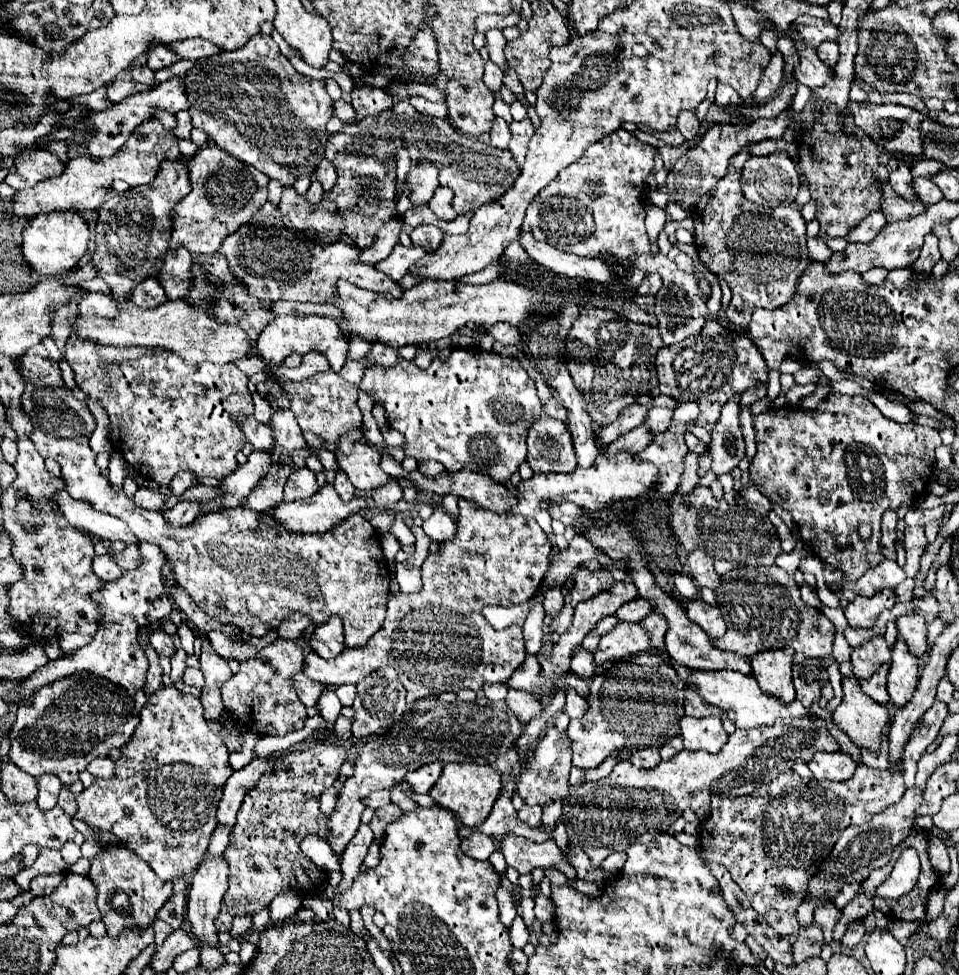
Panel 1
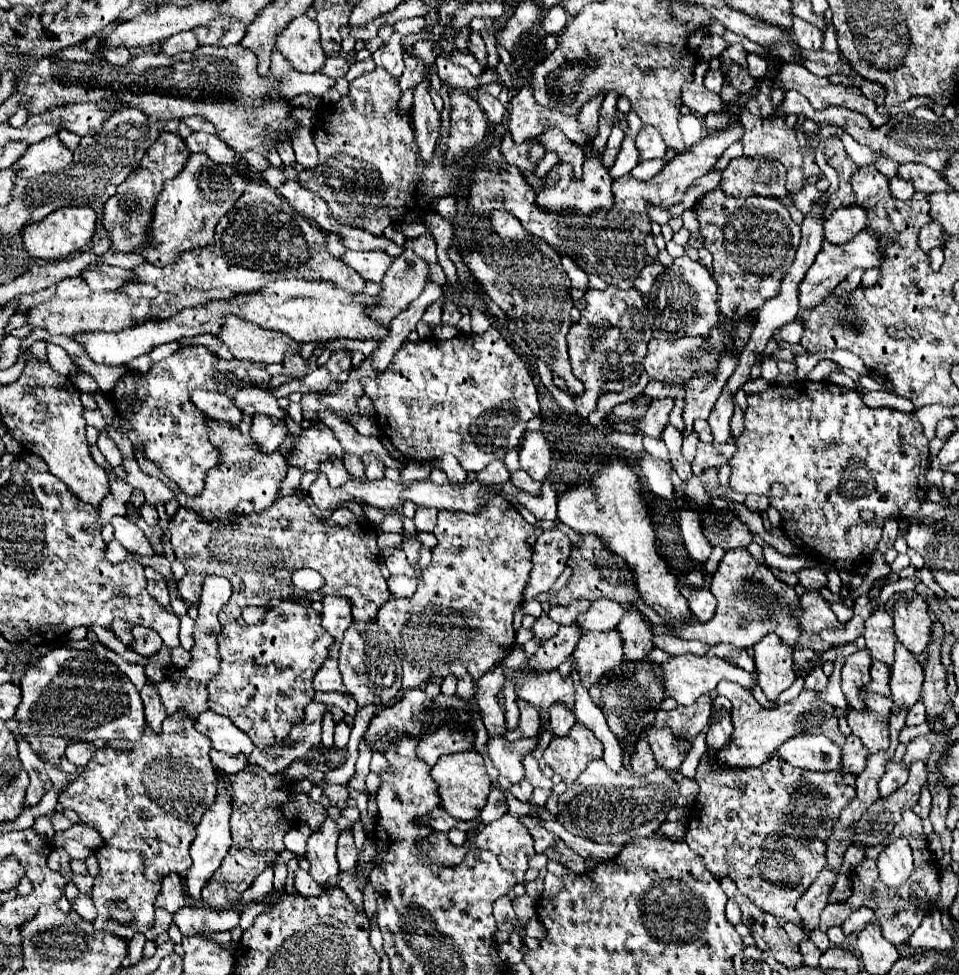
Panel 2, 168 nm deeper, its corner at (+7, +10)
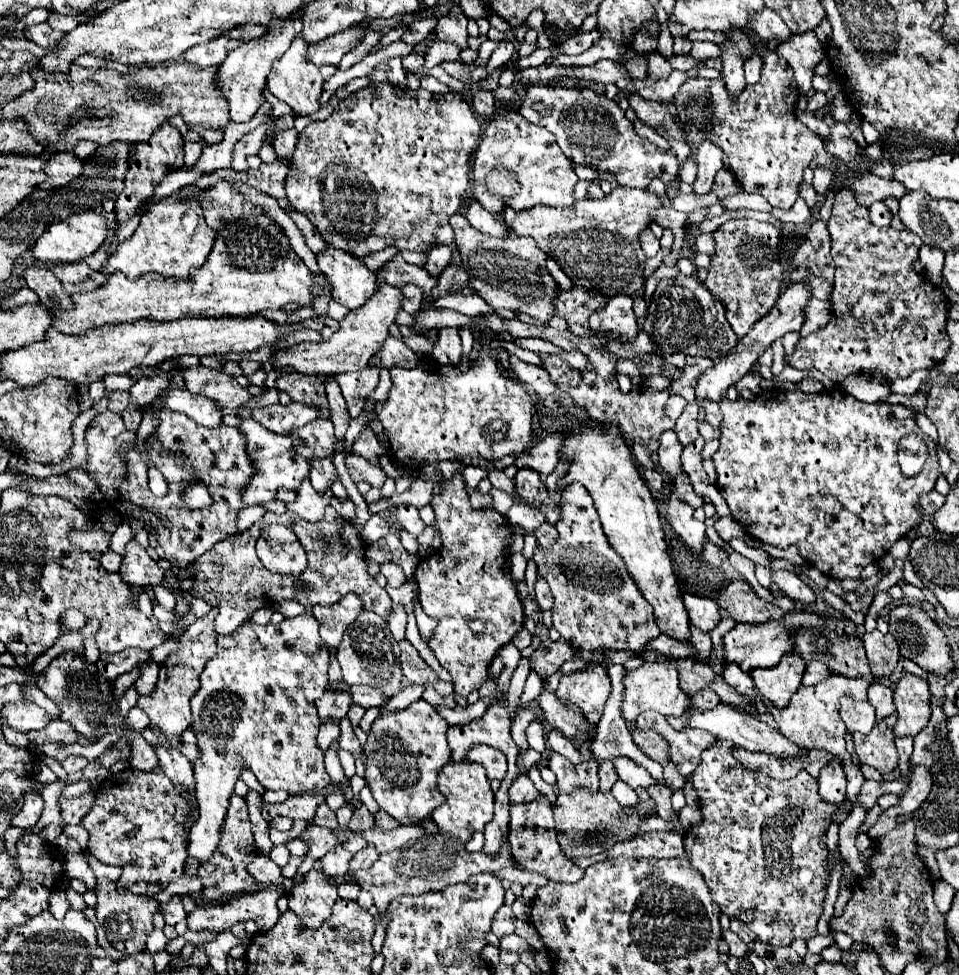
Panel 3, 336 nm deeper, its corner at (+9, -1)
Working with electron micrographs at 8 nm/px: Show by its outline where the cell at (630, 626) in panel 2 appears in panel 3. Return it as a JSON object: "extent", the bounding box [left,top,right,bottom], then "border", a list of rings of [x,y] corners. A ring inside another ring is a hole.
{"extent":[582,649,666,783],"border":[[[594,649],[594,651],[582,651],[582,659],[584,661],[600,661],[604,667],[606,667],[606,671],[608,671],[608,675],[610,675],[610,679],[612,679],[612,693],[610,693],[610,697],[608,697],[608,701],[606,701],[606,707],[604,707],[604,713],[602,713],[602,719],[600,719],[600,723],[598,723],[598,733],[596,733],[596,739],[594,739],[594,759],[598,761],[598,763],[602,763],[604,759],[614,759],[614,757],[620,757],[620,755],[624,755],[624,757],[630,757],[630,759],[634,759],[634,761],[638,761],[638,763],[642,763],[642,767],[646,767],[646,771],[656,779],[656,781],[660,781],[660,783],[666,783],[664,781],[664,773],[662,773],[662,765],[658,763],[658,761],[652,761],[652,759],[648,759],[638,747],[636,747],[636,743],[632,741],[632,737],[630,737],[630,731],[628,731],[628,727],[626,727],[626,721],[622,719],[622,697],[624,697],[624,679],[626,679],[626,673],[628,673],[628,669],[624,667],[624,665],[620,665],[620,663],[612,663],[610,661],[610,657],[608,657],[608,651],[606,649]]]}

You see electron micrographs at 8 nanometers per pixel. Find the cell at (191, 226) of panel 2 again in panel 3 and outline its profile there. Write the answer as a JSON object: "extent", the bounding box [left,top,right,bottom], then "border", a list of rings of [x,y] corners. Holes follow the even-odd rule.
{"extent":[102,193,214,279],"border":[[[200,193],[192,195],[190,199],[180,199],[178,195],[164,197],[142,213],[140,225],[132,233],[130,239],[118,245],[118,251],[106,261],[102,273],[112,275],[114,271],[122,271],[128,279],[136,279],[144,273],[160,273],[170,277],[184,277],[192,269],[202,267],[206,255],[210,255],[214,245],[214,231],[206,227],[202,219],[202,207],[198,207]]]}

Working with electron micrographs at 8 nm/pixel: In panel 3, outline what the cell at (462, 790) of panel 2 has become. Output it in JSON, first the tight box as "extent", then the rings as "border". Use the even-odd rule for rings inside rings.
{"extent":[432,761,494,841],"border":[[[470,761],[448,763],[438,773],[438,789],[444,793],[446,803],[432,811],[432,819],[442,831],[458,837],[460,841],[468,841],[476,831],[484,831],[486,823],[492,821],[494,793],[490,789],[486,769],[482,765]]]}

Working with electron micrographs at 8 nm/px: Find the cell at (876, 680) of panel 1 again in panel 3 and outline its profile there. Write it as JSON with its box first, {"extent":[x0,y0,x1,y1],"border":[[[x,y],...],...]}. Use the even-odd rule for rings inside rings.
{"extent":[868,683,896,719],"border":[[[872,683],[868,687],[868,701],[876,709],[876,719],[884,719],[896,711],[894,701],[892,701],[892,689],[884,687],[882,683]]]}

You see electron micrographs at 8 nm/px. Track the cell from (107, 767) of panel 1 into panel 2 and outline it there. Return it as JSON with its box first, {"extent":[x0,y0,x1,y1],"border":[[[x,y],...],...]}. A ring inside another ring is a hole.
{"extent":[66,742,96,766],"border":[[[74,742],[66,748],[66,758],[74,766],[86,766],[92,760],[94,752],[96,752],[96,748],[92,742]]]}

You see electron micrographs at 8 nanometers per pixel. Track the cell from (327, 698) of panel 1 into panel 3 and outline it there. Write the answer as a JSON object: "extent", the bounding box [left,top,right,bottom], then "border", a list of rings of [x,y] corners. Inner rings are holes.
{"extent":[324,749,344,783],"border":[[[332,749],[326,751],[326,755],[324,755],[324,763],[326,763],[326,771],[328,771],[330,779],[332,779],[334,783],[340,783],[340,781],[344,779],[344,771],[342,771],[342,767],[340,767],[340,759],[338,759],[338,755],[336,755]]]}

